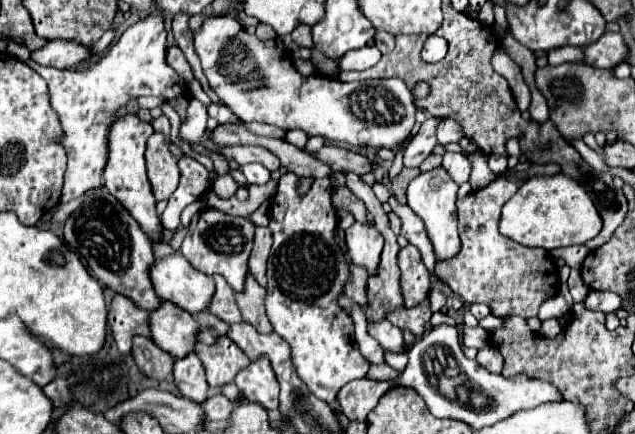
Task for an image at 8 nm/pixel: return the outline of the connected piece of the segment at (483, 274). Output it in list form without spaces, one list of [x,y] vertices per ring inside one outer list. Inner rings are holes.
[[[500,177],[496,179],[494,183],[490,183],[488,187],[484,189],[478,189],[478,191],[470,191],[470,195],[458,199],[457,217],[458,217],[458,232],[460,241],[462,241],[462,247],[460,247],[460,253],[454,257],[454,259],[446,259],[442,263],[436,263],[436,277],[448,285],[456,295],[460,295],[466,305],[472,305],[472,303],[486,303],[490,307],[490,313],[494,317],[514,317],[514,315],[520,315],[524,319],[530,319],[530,317],[536,317],[538,315],[538,307],[548,299],[548,297],[554,297],[558,293],[558,269],[556,269],[556,263],[552,259],[552,255],[544,249],[530,249],[530,247],[520,247],[518,243],[502,237],[498,233],[498,221],[500,221],[500,209],[504,207],[504,203],[516,193],[518,185],[508,179],[508,177]]]

